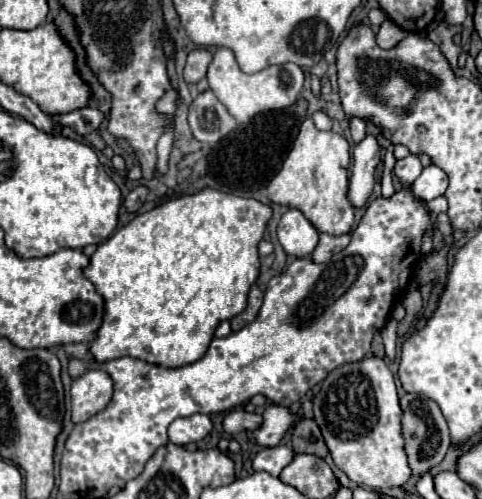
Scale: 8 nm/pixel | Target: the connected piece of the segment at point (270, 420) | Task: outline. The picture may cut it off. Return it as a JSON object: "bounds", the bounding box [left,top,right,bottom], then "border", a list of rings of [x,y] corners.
{"bounds":[254,404,294,446],"border":[[[270,404],[264,412],[264,424],[254,432],[254,438],[260,446],[278,446],[284,432],[294,422],[294,416],[284,406]]]}

